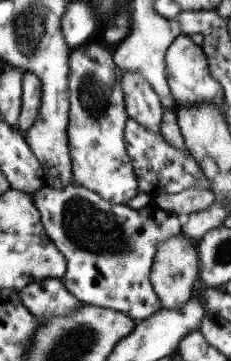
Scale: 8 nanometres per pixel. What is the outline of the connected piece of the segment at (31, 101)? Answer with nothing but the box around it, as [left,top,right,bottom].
[20,72,42,130]

